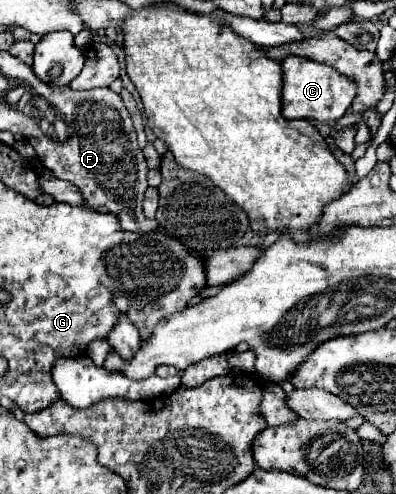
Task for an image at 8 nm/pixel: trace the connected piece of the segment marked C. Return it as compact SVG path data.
M288 56L282 60L282 116L286 120L340 120L344 112L350 108L354 96L356 84L350 78L336 72L332 66L300 56Z

